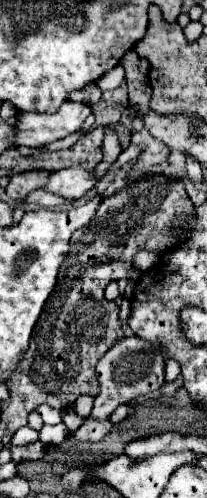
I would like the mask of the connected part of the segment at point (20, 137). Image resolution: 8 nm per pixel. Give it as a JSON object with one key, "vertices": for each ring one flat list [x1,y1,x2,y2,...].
{"vertices":[[64,103,60,111,52,115,36,115,36,113,20,113,16,121,16,145,24,147,42,147,64,139,84,125,88,117,88,107,80,103]]}

